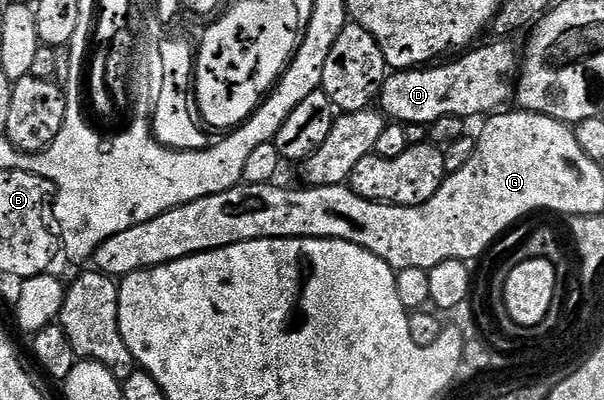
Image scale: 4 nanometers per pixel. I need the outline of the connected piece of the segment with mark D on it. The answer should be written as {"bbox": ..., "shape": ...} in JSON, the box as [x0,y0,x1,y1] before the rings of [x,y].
{"bbox":[379,41,518,124],"shape":[[[492,41],[496,42],[490,43],[489,46],[477,45],[461,53],[459,55],[461,58],[457,62],[448,62],[445,66],[432,64],[427,68],[389,73],[384,80],[384,87],[380,89],[379,109],[389,119],[400,124],[409,122],[431,124],[440,117],[471,120],[475,114],[488,116],[499,111],[503,107],[500,105],[507,98],[509,101],[514,94],[514,83],[518,78],[518,50],[508,43],[511,41]]]}

